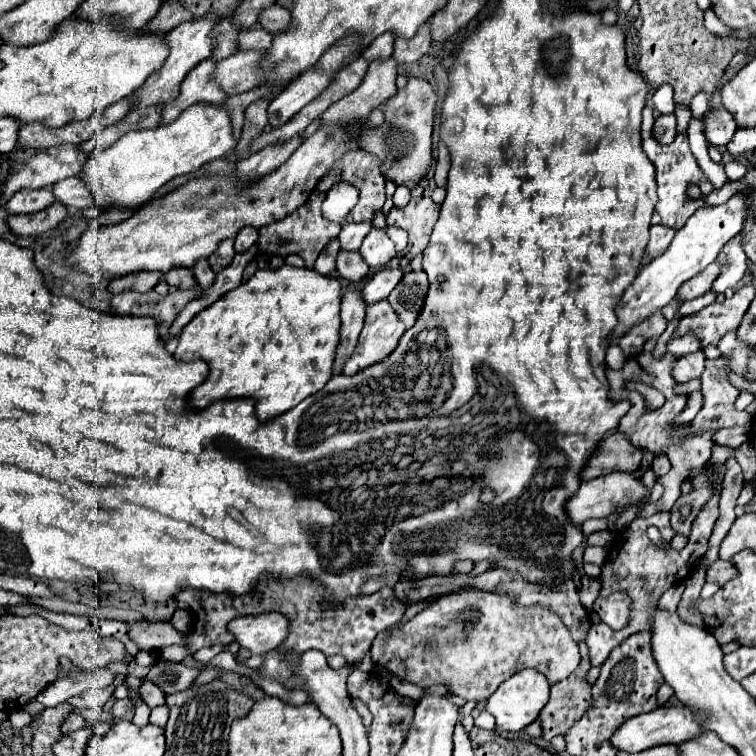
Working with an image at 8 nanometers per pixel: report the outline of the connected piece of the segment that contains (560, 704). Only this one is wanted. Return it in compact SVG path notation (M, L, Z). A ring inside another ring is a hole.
M585 640L577 642L581 648L579 668L565 680L551 686L551 698L541 710L543 738L551 740L557 734L565 734L575 720L579 720L587 708L591 708L591 686L587 682L587 672L591 668Z

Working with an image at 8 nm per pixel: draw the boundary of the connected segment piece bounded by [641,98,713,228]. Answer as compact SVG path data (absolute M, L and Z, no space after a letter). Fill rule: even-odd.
M651 98L647 100L647 106L643 110L643 150L647 152L649 160L655 164L657 168L657 194L659 194L659 204L655 208L655 212L661 216L661 224L663 226L669 226L669 228L683 228L683 224L687 222L687 218L701 206L705 206L705 200L689 200L685 190L687 190L687 184L695 182L699 188L701 188L701 194L703 198L713 190L713 184L707 180L707 176L703 174L703 170L699 168L693 152L689 150L689 142L687 142L687 134L681 132L675 136L675 140L669 144L669 146L663 146L659 144L655 138L653 138L653 122L655 122L655 116L653 116L653 106L651 106Z

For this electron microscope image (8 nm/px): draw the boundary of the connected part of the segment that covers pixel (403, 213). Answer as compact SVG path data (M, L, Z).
M411 198L411 202L405 208L393 208L391 214L386 217L387 226L403 228L409 234L411 250L409 256L415 258L423 248L429 244L431 230L439 218L439 206L427 198Z

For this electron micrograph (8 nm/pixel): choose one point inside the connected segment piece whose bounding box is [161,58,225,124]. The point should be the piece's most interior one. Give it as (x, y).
(197, 87)

